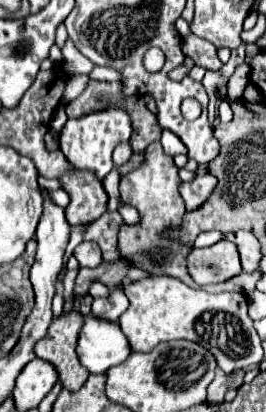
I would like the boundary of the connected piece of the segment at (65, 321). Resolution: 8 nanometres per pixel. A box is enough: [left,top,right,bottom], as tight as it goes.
[35,312,89,392]

